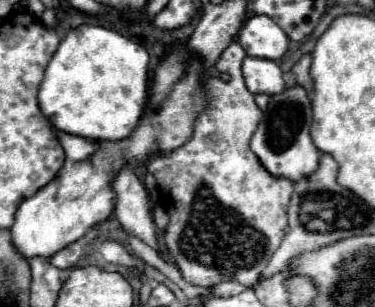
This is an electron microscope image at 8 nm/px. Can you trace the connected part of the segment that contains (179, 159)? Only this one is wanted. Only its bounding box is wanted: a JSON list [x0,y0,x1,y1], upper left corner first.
[146,41,294,289]

